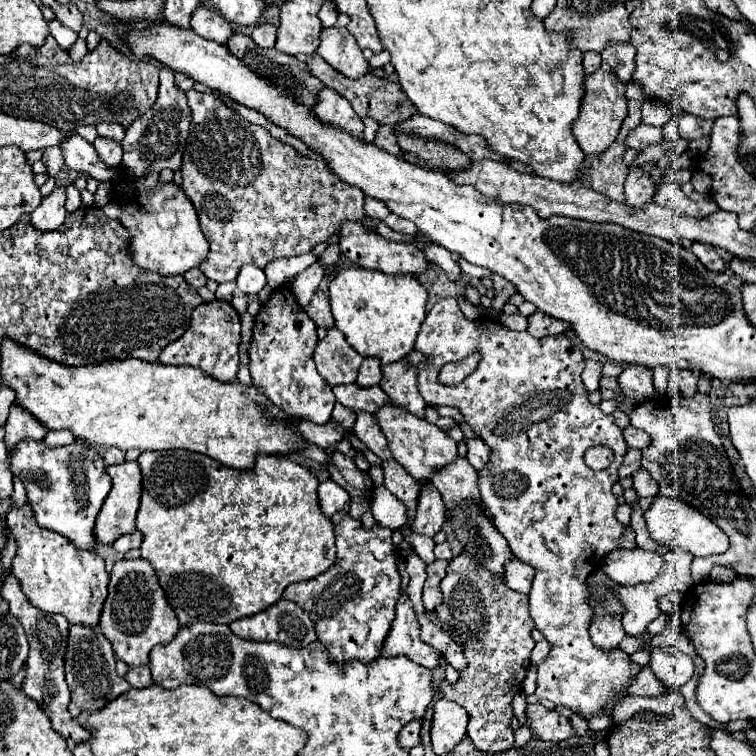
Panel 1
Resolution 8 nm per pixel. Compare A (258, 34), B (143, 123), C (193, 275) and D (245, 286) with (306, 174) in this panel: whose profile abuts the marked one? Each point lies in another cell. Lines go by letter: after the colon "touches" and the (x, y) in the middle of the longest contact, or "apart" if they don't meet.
A: apart
B: touches (189, 129)
C: touches (202, 272)
D: touches (246, 264)

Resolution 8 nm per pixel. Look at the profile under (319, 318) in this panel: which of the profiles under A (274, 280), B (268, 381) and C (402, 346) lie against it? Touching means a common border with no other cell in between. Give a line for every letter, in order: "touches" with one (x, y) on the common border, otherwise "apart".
A: apart
B: touches (310, 318)
C: touches (330, 310)

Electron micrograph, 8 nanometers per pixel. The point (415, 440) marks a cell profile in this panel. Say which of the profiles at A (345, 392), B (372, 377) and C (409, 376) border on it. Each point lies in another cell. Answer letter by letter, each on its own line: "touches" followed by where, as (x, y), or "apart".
A: touches (381, 407)
B: apart
C: touches (405, 409)

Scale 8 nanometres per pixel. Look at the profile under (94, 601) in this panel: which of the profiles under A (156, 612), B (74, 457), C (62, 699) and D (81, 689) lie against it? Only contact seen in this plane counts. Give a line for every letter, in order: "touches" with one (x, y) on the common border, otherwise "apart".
A: touches (104, 600)
B: touches (56, 531)
C: touches (33, 603)
D: touches (84, 625)

